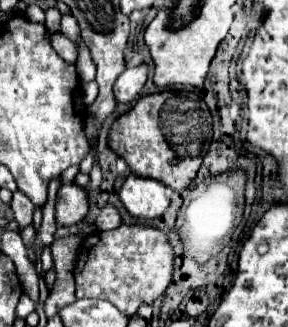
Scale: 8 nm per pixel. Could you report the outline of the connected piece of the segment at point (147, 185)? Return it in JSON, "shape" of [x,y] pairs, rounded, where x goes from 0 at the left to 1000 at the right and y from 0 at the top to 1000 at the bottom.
{"shape":[[[451,532],[417,575],[417,612],[438,630],[438,642],[486,667],[486,673],[528,673],[556,667],[583,624],[583,575],[535,550],[535,544],[493,544],[479,532]]]}

